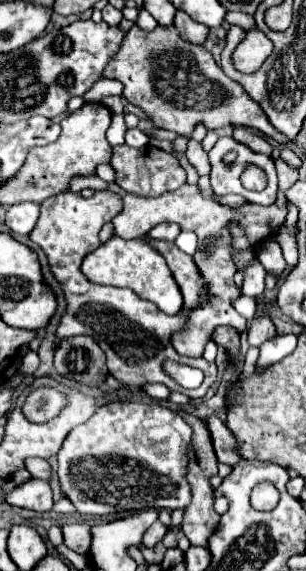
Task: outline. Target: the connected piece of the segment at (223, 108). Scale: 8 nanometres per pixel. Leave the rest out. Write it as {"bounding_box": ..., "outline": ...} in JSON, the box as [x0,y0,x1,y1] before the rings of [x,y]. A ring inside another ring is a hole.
{"bounding_box":[104,25,288,143],"outline":[[[132,25],[116,55],[106,65],[104,77],[116,79],[124,85],[122,95],[146,113],[154,129],[166,129],[190,137],[196,125],[204,125],[206,129],[238,125],[252,127],[278,143],[288,143],[288,139],[266,121],[260,105],[248,101],[246,91],[224,75],[212,55],[204,47],[198,49],[198,45],[186,45],[174,27],[144,31],[138,25]],[[172,101],[186,101],[186,107],[176,107]]]}

